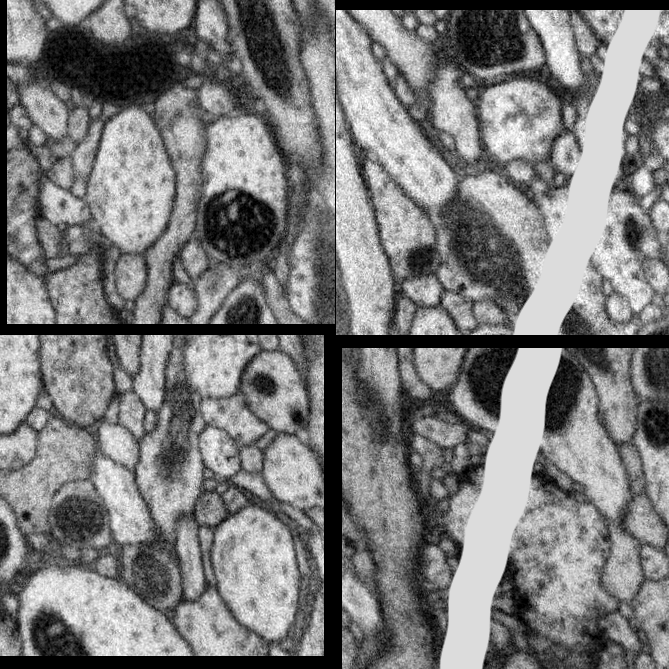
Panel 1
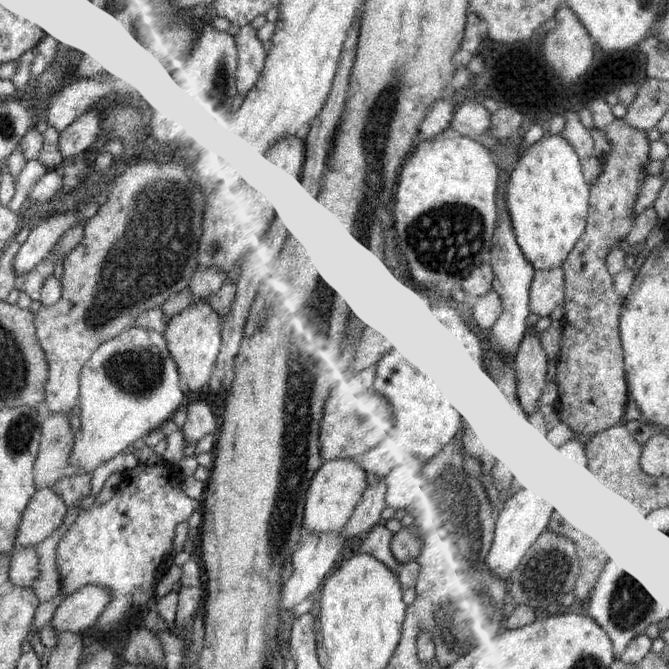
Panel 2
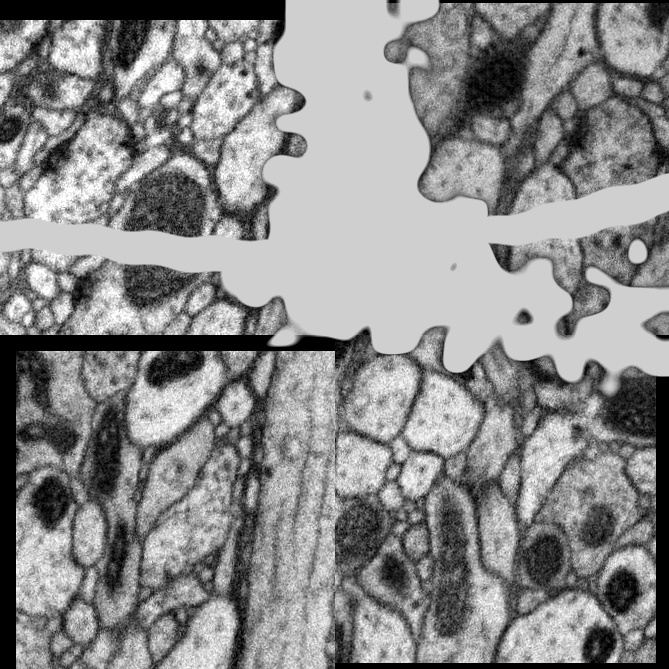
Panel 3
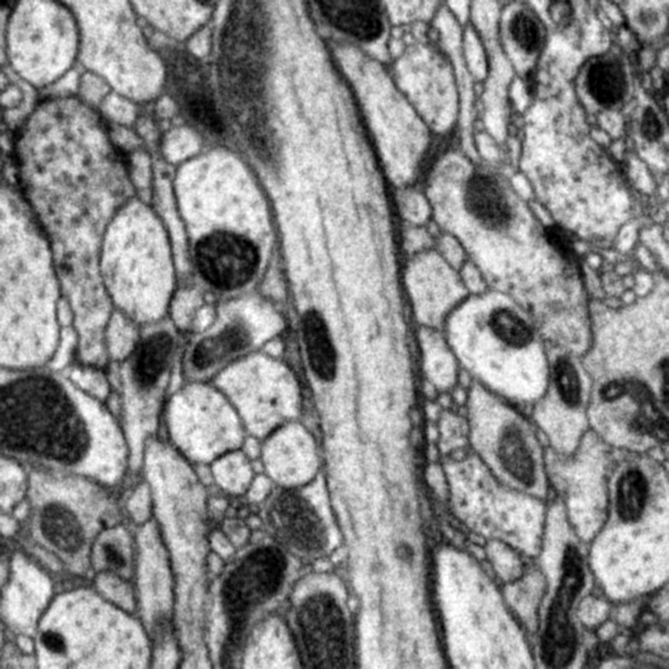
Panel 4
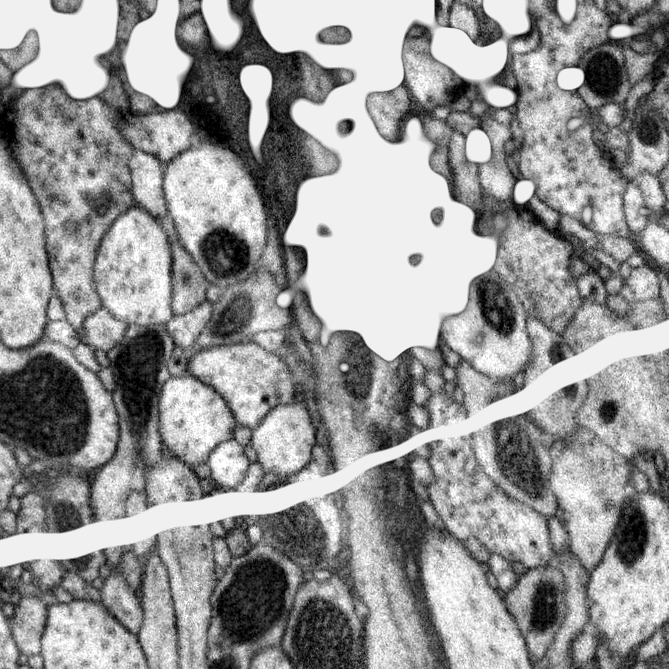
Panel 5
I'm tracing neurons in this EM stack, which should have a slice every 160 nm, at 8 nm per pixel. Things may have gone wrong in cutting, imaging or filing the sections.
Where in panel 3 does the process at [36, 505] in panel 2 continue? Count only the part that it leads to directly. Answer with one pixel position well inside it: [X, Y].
[89, 526]

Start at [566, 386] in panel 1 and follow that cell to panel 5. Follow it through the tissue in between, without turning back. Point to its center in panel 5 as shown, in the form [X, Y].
[481, 317]

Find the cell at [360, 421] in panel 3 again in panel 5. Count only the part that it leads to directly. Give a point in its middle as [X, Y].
[251, 380]

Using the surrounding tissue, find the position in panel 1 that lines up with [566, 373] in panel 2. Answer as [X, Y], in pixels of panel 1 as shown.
[96, 365]

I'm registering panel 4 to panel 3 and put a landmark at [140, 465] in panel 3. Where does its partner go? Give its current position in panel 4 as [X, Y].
[544, 437]

